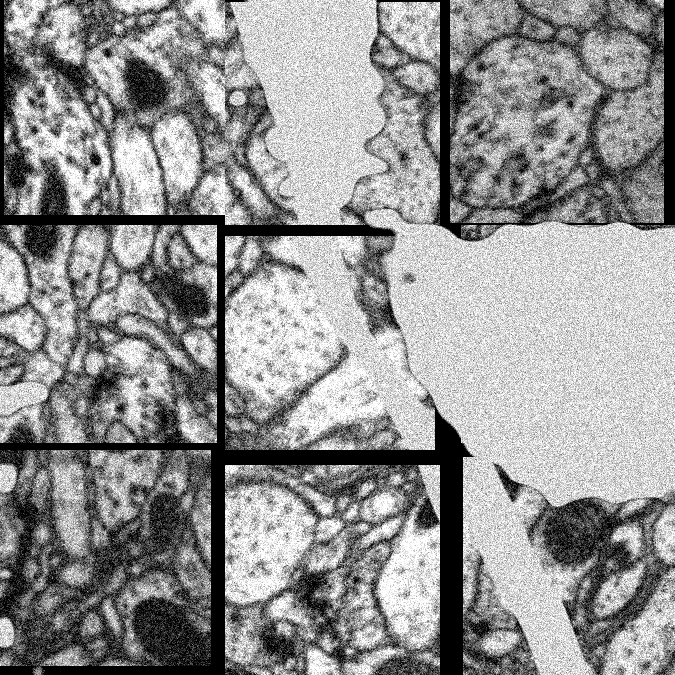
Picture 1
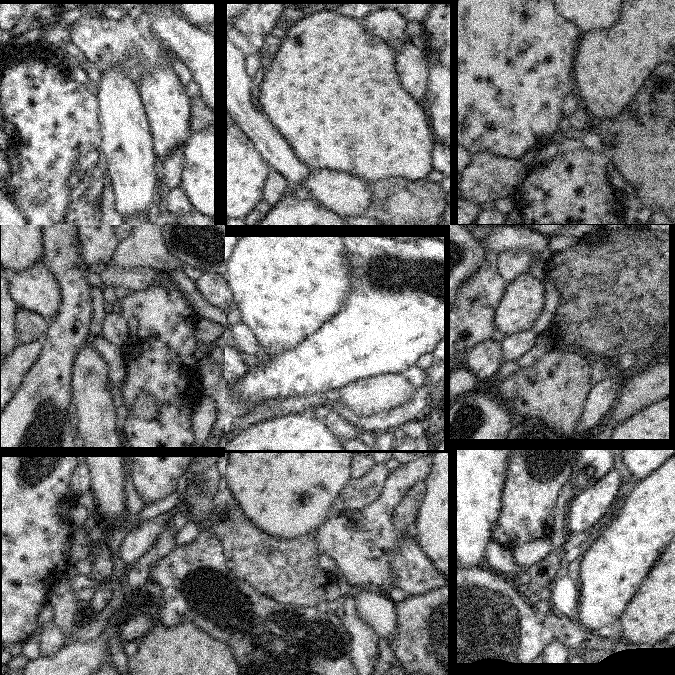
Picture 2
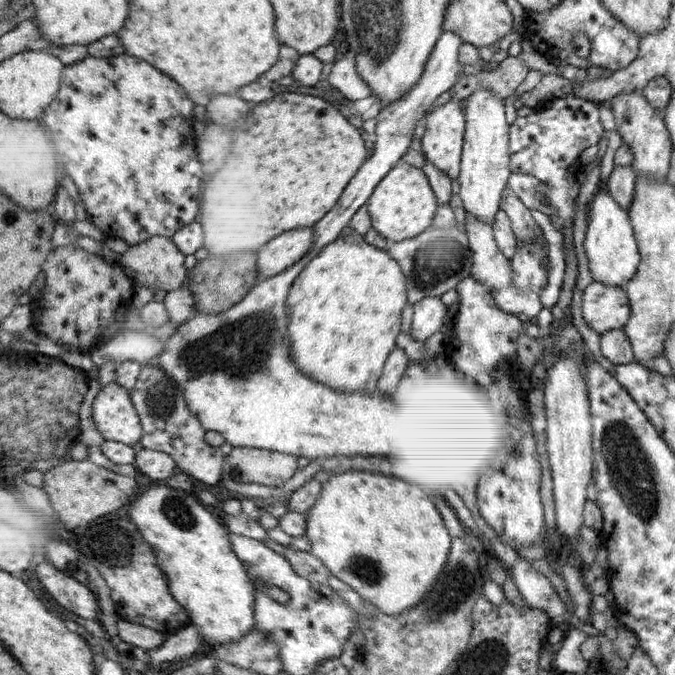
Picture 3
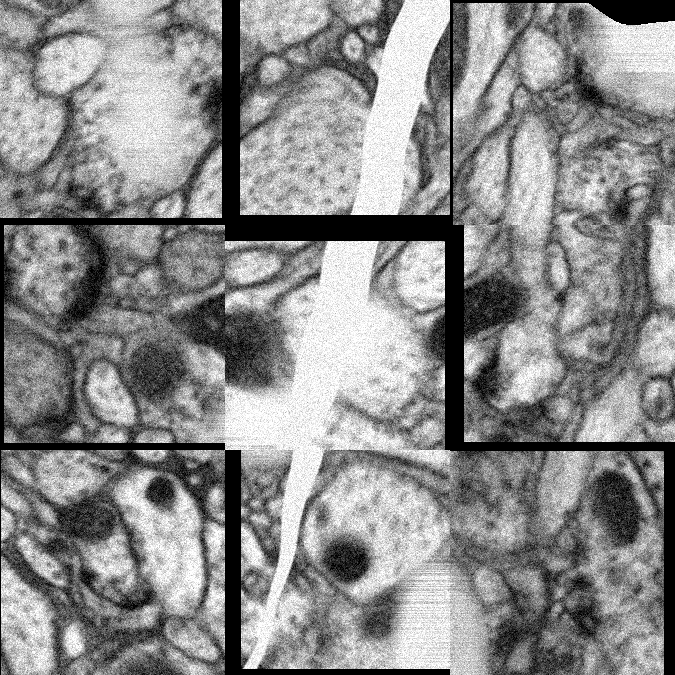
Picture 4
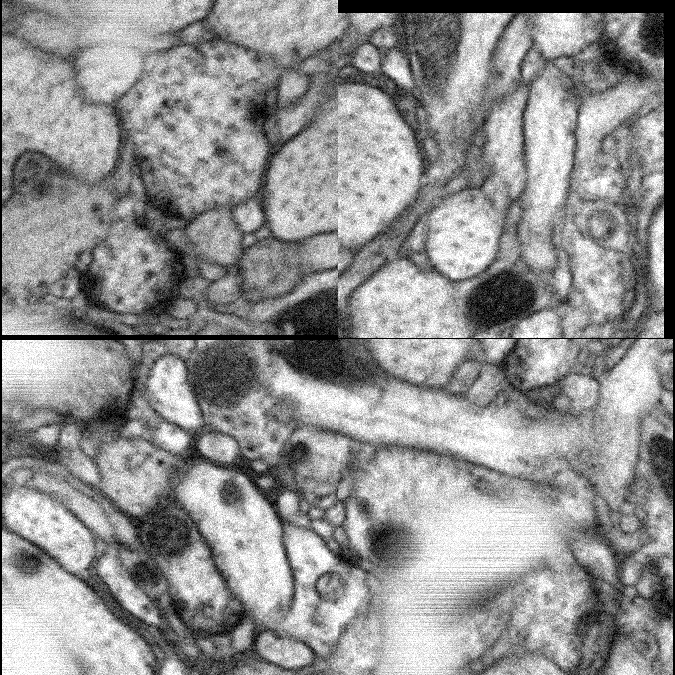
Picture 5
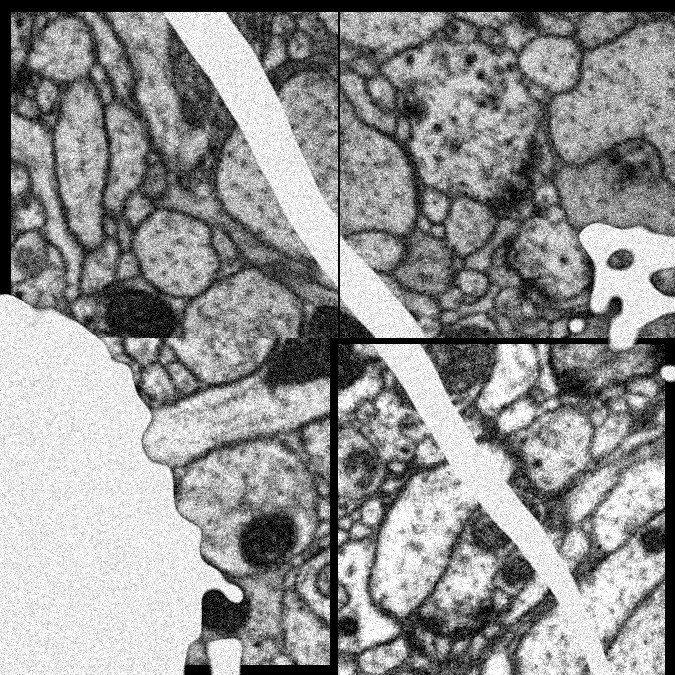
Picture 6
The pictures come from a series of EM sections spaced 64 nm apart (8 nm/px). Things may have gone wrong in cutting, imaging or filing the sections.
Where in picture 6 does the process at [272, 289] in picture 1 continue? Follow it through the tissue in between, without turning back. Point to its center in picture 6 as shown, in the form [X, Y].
[242, 336]

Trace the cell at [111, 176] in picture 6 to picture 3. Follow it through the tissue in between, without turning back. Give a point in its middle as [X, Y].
[442, 143]

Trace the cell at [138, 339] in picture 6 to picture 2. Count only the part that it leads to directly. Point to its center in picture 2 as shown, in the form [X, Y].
[213, 288]

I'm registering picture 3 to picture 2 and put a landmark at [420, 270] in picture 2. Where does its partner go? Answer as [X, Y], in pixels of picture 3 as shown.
[209, 346]

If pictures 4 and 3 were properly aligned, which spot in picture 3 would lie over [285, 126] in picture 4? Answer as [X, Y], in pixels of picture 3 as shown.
[254, 156]

